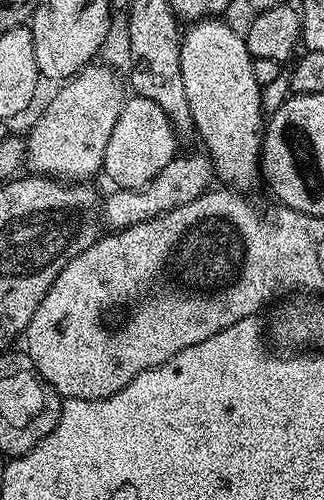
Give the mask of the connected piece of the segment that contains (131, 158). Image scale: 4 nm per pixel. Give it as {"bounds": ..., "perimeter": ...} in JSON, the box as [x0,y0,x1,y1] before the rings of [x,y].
{"bounds":[102,96,180,189],"perimeter":[[[138,96],[128,97],[121,108],[121,116],[117,116],[117,124],[113,124],[109,144],[105,144],[102,173],[107,174],[112,187],[141,189],[176,158],[178,141],[180,139],[169,116],[165,116],[165,112],[161,110],[161,104]]]}

